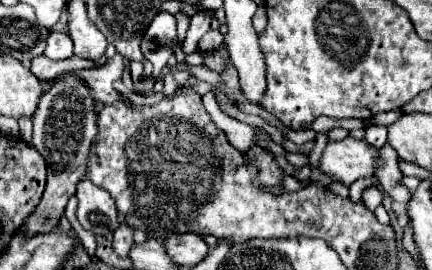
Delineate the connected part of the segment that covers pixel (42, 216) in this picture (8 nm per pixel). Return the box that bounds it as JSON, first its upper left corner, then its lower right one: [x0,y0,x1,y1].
[25,72,97,236]

